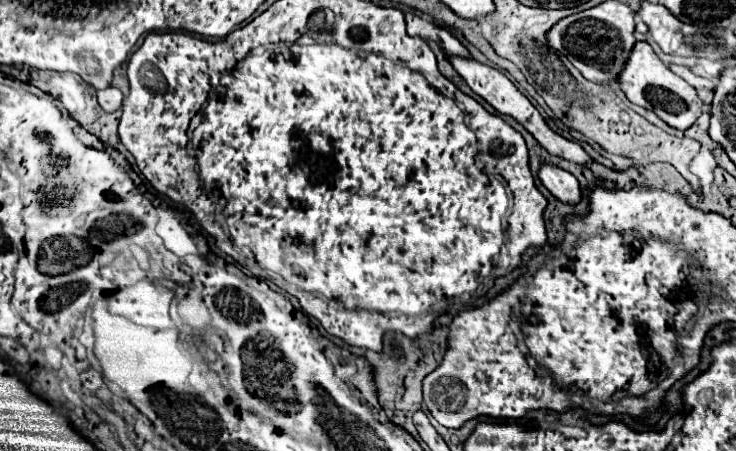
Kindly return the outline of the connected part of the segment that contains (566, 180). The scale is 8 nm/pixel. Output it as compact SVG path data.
M545 164L539 170L539 178L545 184L545 188L561 202L567 204L579 204L581 200L581 186L577 182L577 178L569 172L565 172L559 166L551 166Z

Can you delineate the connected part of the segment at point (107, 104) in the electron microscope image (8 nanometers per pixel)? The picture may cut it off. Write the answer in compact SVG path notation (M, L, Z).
M109 86L109 88L105 88L105 90L99 90L99 92L97 92L97 98L99 98L99 106L101 106L105 112L115 112L115 110L119 110L121 104L123 104L123 94L121 94L121 90L117 90L117 88L113 88L113 86Z

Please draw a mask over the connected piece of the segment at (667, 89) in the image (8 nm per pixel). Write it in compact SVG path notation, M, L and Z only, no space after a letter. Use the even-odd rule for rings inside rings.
M637 42L633 46L621 74L617 76L617 84L633 104L655 112L663 122L677 130L687 130L703 112L703 102L697 96L697 90L673 74L647 42Z

